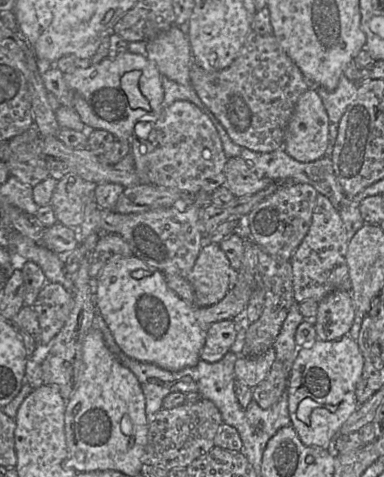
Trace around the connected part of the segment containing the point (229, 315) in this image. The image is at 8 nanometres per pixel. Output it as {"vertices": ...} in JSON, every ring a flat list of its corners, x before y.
{"vertices":[[135,256,112,258,103,267,96,283,97,311,121,351,129,358,172,372,198,364,209,327,218,321,243,317,255,288,236,281,220,302,198,307,172,291,162,272]]}

